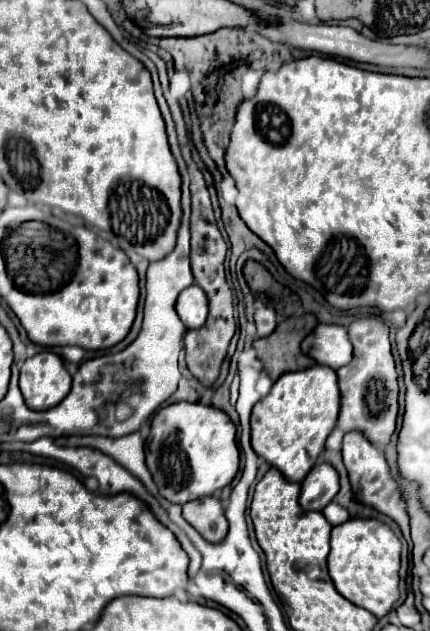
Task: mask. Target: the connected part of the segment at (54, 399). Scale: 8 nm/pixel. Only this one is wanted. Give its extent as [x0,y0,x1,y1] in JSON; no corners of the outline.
[20,352,72,410]

